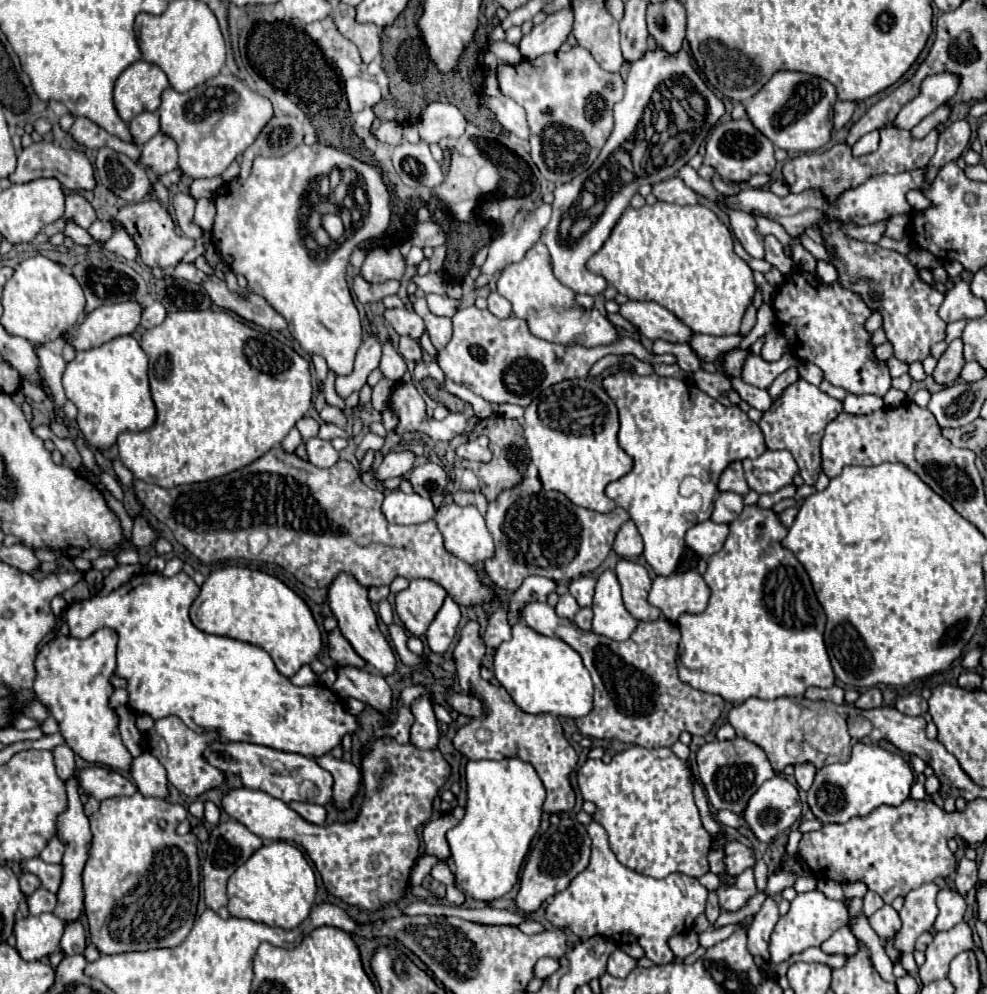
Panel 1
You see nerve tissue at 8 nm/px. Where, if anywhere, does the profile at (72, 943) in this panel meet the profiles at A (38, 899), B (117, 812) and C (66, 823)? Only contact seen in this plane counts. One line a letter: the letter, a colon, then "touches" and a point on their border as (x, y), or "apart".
A: apart
B: touches (87, 932)
C: touches (73, 921)

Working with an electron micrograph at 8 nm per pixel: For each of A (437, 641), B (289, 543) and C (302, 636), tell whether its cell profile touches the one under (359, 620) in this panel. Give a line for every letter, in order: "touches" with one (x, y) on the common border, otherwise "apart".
A: apart
B: touches (352, 577)
C: apart

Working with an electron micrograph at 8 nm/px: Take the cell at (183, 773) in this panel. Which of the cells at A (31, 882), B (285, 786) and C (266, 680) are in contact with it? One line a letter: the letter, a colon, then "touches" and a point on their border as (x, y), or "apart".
A: apart
B: touches (210, 762)
C: touches (191, 727)

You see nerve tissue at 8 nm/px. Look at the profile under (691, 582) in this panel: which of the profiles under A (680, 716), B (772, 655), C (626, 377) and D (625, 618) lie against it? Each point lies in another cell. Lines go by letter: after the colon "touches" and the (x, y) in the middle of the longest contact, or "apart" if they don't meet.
A: touches (667, 619)
B: touches (707, 603)
C: touches (667, 575)
D: apart

